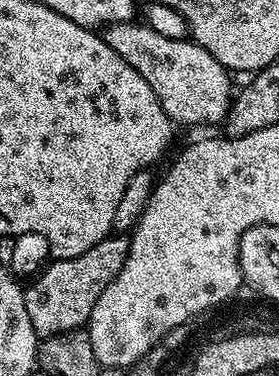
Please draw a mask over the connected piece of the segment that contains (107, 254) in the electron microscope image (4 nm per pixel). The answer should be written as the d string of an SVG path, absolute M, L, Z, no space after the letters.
M110 234L91 246L87 254L79 254L79 258L53 260L30 283L34 284L24 289L27 318L31 318L31 326L38 338L63 334L76 328L84 329L89 323L91 310L95 310L95 302L99 302L99 294L103 294L119 270L123 270L128 253L129 236Z

